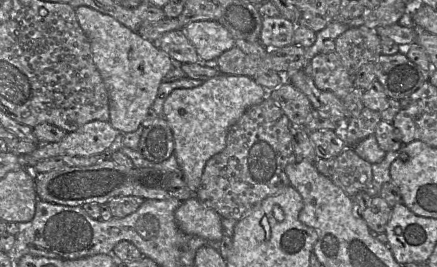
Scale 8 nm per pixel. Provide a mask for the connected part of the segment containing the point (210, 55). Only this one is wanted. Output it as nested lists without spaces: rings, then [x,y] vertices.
[[[218,21],[192,22],[180,30],[194,46],[201,60],[217,60],[235,46],[231,33]]]

